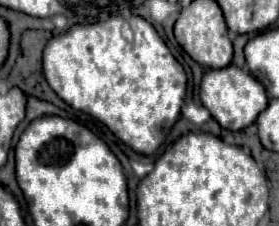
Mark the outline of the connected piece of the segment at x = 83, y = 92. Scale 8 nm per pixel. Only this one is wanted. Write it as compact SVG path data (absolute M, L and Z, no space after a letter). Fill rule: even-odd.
M131 16L129 22L123 18L111 18L107 22L71 26L65 34L47 42L43 50L43 74L63 102L103 122L121 142L143 156L153 154L179 120L187 86L183 66L173 58L155 28L141 16Z

